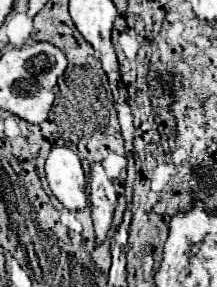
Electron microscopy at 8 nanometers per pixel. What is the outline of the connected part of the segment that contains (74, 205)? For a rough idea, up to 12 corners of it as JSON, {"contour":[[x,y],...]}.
{"contour":[[54,147],[46,179],[66,209],[88,205],[86,177],[78,155]]}

